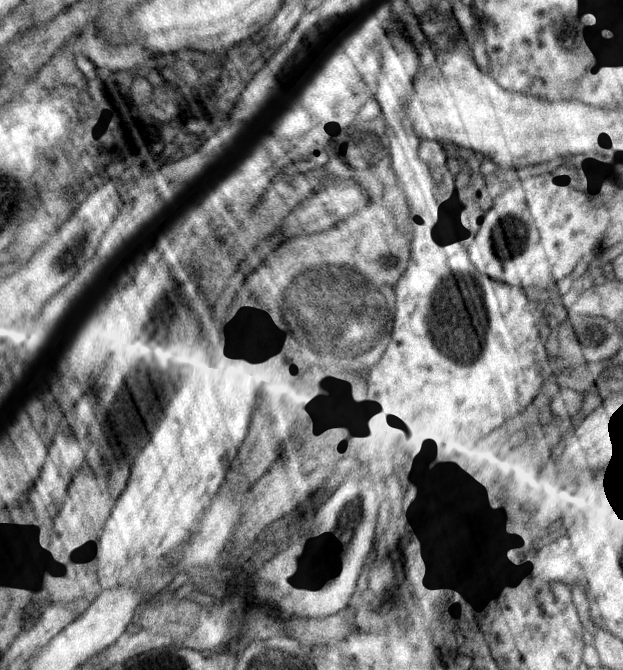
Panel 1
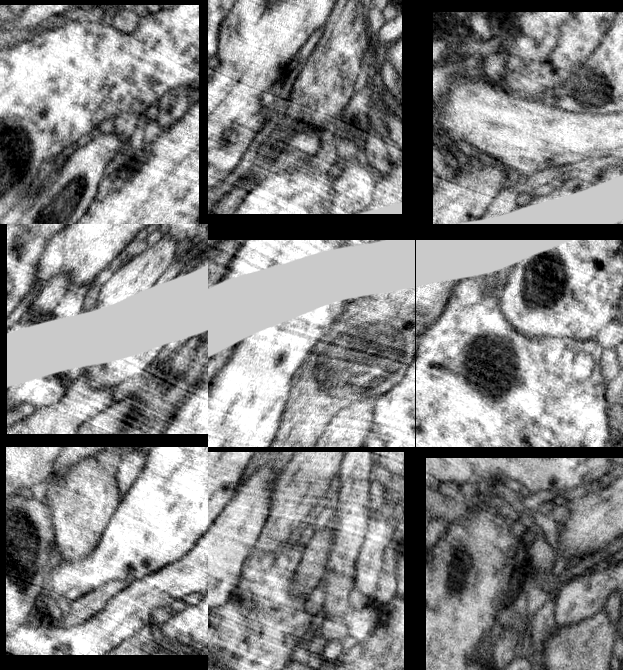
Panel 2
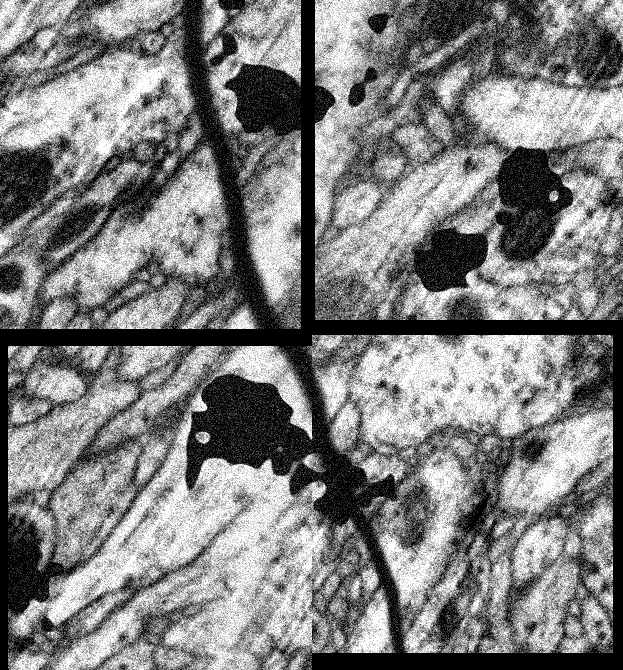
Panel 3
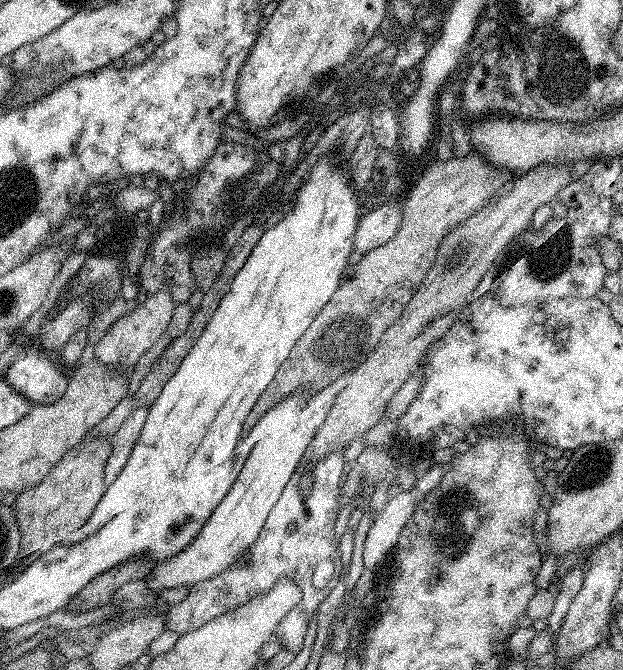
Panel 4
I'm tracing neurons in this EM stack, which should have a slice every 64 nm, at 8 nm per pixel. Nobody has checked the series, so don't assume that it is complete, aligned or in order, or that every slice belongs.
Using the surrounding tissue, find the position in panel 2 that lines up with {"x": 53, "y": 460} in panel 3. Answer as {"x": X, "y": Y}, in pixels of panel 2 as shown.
{"x": 37, "y": 453}

